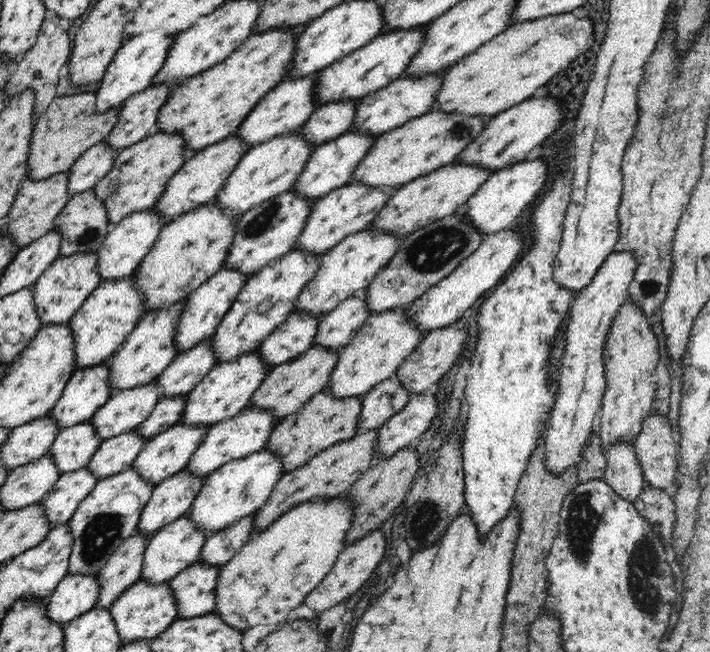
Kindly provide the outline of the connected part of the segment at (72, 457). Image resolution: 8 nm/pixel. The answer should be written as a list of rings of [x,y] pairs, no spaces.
[[[81,422],[62,428],[47,454],[54,457],[60,471],[67,473],[87,467],[103,441],[94,423]]]

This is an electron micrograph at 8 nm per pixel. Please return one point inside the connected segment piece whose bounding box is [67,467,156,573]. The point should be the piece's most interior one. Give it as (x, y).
(110, 513)

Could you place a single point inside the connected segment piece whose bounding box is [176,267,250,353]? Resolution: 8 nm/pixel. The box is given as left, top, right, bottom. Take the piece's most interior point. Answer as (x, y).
(207, 305)

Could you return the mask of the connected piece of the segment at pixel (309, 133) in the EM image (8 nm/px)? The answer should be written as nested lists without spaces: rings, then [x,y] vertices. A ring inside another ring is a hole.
[[[340,99],[320,104],[299,130],[318,146],[352,129],[360,99]]]

